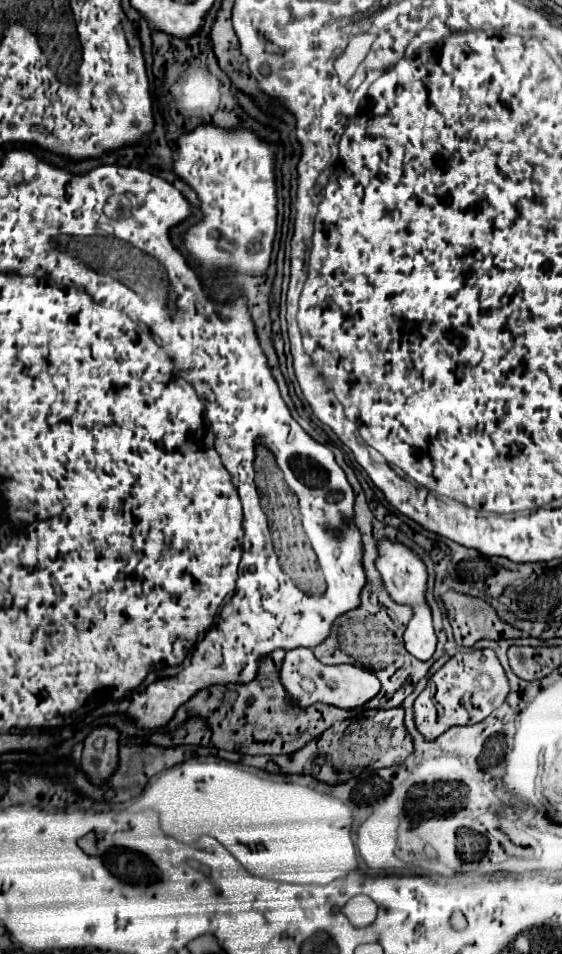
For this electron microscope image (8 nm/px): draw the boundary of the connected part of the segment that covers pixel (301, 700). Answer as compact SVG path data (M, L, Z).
M293 648L285 654L283 664L279 668L279 680L289 694L291 700L295 700L297 706L311 706L315 702L327 702L345 710L351 710L355 706L361 706L369 702L373 696L377 696L381 682L379 678L363 670L359 666L351 664L339 664L339 666L325 666L319 660L315 660L313 652L307 648Z

